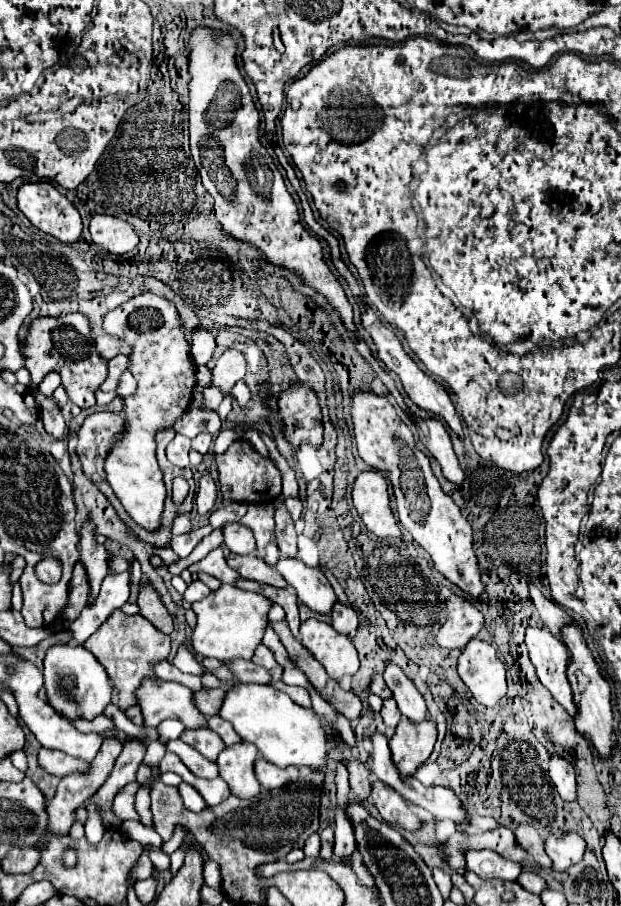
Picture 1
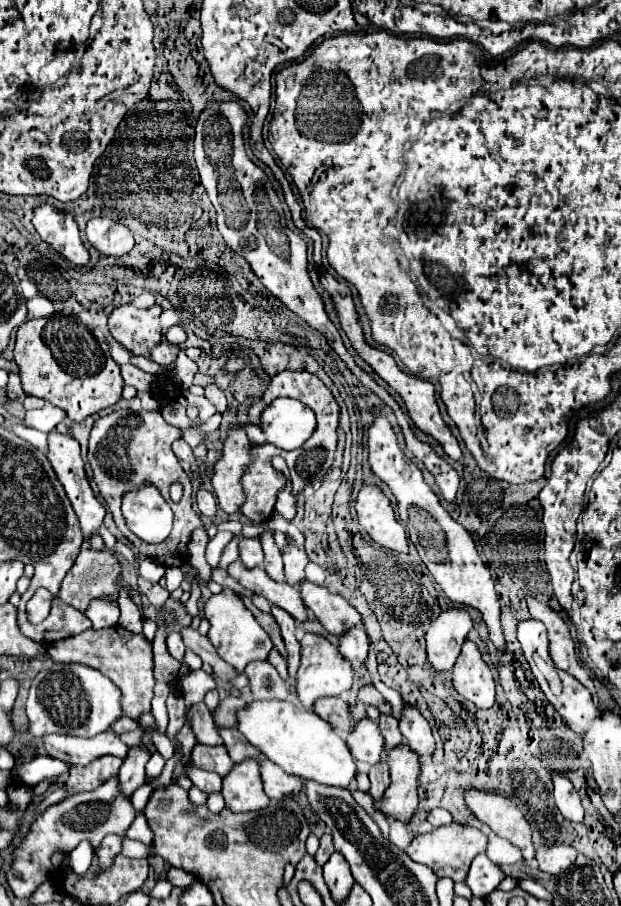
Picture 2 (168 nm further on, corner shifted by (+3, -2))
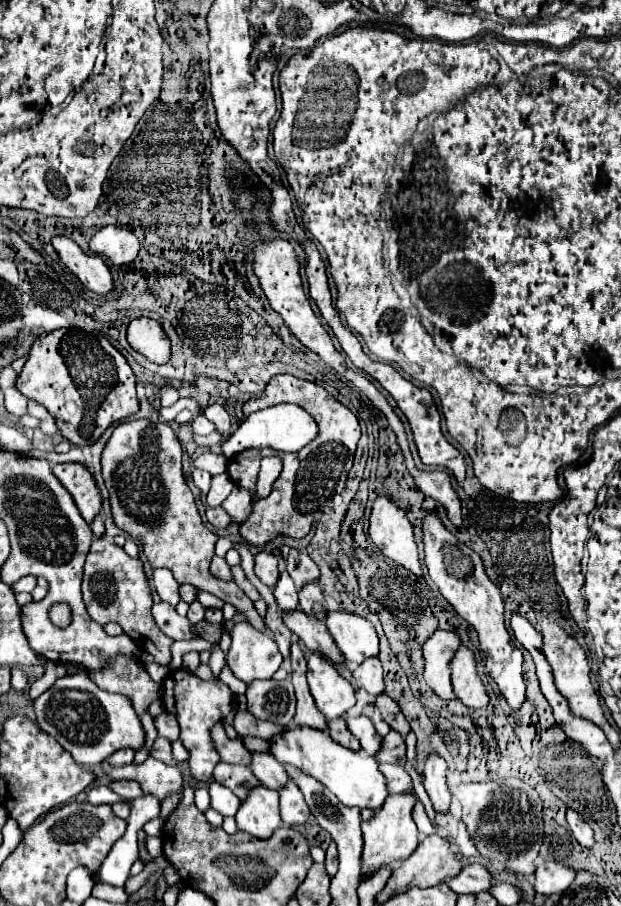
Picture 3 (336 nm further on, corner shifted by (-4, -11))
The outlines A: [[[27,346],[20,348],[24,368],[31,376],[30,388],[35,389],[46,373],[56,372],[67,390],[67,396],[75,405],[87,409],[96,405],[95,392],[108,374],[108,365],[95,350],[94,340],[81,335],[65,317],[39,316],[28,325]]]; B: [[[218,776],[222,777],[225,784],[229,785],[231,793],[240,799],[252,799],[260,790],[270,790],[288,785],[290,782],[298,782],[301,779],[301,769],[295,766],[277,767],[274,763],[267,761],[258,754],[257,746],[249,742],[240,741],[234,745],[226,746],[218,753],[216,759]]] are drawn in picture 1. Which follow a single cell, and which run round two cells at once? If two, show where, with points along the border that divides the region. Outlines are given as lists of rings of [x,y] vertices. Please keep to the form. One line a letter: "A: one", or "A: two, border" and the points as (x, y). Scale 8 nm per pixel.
A: one
B: two, border (259, 755), (253, 762), (253, 771), (256, 781), (261, 788)

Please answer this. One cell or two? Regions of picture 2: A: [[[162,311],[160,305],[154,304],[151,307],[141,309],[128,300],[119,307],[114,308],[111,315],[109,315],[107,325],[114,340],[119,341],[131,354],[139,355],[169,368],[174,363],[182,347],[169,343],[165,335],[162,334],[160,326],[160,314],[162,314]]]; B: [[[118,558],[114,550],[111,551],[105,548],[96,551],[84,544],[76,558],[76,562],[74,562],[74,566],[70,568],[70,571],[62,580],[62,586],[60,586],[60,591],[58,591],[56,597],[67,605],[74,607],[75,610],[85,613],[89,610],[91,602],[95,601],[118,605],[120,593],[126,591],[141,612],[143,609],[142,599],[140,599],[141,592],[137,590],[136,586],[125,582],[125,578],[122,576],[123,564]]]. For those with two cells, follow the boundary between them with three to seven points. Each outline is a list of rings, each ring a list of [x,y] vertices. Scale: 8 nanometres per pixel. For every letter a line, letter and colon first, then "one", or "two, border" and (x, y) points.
A: one
B: one

